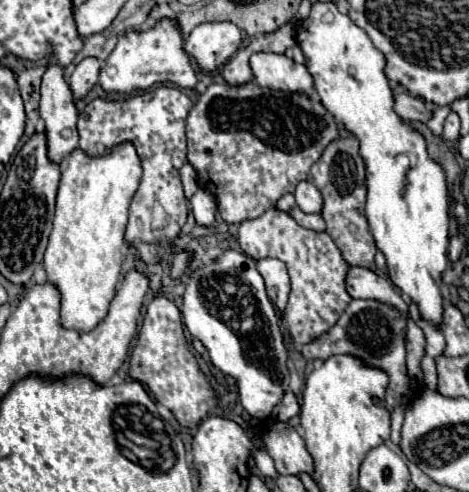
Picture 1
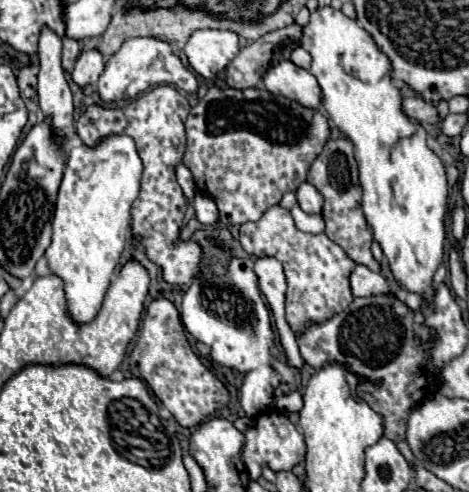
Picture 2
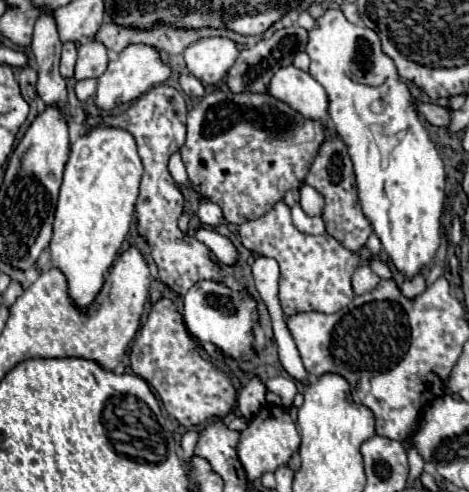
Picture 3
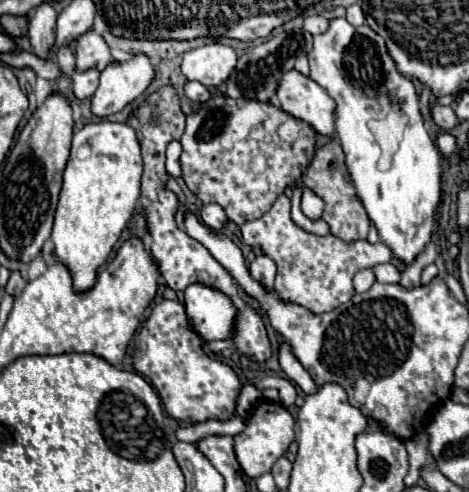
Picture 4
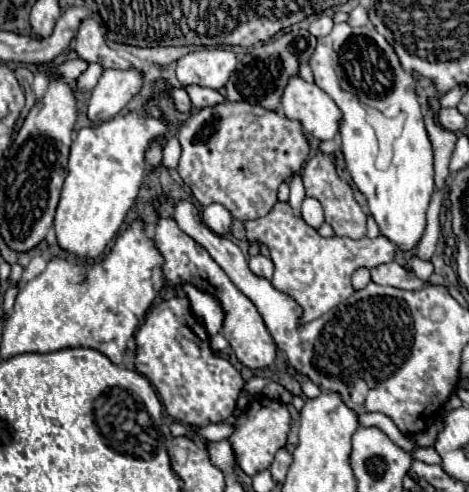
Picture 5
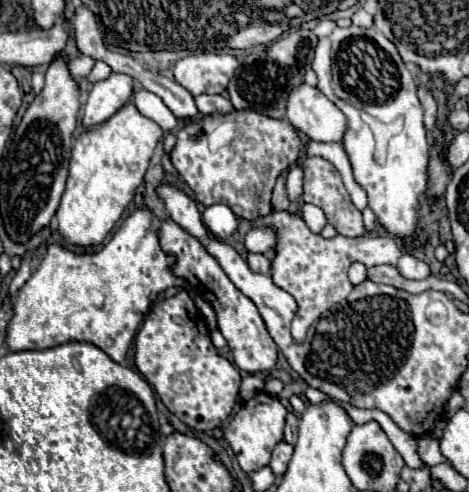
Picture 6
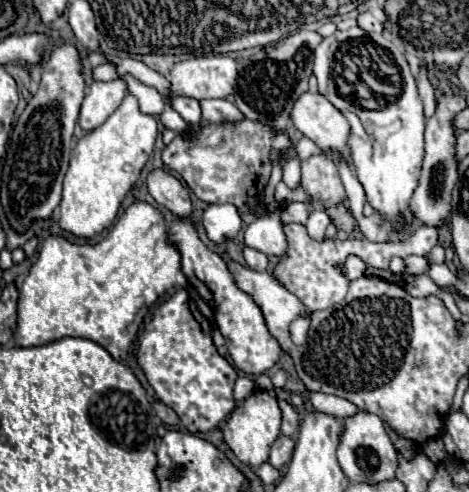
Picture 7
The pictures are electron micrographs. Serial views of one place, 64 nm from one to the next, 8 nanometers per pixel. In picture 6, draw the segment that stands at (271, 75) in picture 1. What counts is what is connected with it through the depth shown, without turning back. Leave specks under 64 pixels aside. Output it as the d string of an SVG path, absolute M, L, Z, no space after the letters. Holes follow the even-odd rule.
M302 84L288 98L288 122L316 142L342 142L346 116L320 90Z

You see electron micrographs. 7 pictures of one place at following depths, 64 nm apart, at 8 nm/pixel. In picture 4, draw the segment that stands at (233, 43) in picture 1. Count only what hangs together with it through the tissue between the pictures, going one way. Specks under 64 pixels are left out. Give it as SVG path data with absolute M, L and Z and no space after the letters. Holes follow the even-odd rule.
M210 42L202 48L190 50L182 56L182 76L198 80L204 86L218 88L228 80L236 66L236 52L220 42Z

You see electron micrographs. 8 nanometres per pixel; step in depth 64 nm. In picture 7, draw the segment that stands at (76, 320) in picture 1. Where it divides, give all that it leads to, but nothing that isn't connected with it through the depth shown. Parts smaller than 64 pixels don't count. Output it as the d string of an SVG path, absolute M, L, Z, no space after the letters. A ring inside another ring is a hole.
M126 94L118 110L96 130L78 140L64 178L60 202L60 226L74 236L92 238L112 224L118 208L148 162L158 136L156 118L140 112L138 100Z

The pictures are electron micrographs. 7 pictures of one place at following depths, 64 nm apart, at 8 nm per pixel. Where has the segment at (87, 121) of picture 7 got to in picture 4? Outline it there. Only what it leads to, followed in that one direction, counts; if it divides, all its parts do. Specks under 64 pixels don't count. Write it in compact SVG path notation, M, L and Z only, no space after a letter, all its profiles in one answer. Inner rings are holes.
M134 56L118 66L110 64L100 74L100 86L92 96L92 114L106 118L136 100L152 82L154 68L146 56Z

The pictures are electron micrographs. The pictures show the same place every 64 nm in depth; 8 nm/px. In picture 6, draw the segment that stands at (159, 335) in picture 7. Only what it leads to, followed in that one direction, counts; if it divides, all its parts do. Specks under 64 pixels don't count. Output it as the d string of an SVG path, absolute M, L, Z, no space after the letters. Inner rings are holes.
M186 290L154 306L136 336L136 368L180 422L198 432L212 432L232 412L240 372L210 342L210 330Z

